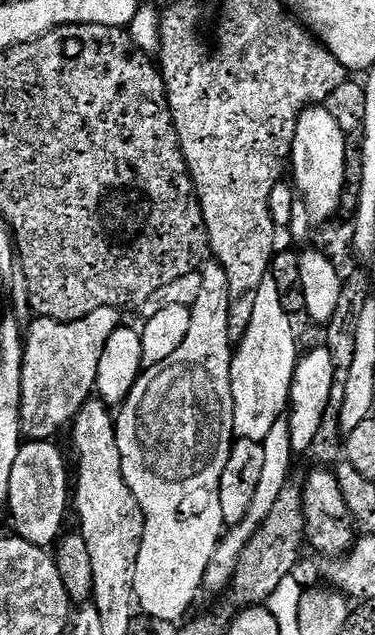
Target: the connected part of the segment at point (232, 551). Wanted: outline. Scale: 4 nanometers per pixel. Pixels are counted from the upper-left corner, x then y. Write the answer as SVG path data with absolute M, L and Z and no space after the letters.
M289 419L278 420L272 426L272 430L268 430L268 438L264 438L260 443L264 450L264 470L261 471L260 480L256 485L256 492L243 520L231 527L218 541L216 550L208 562L208 570L202 579L203 593L214 592L213 594L221 594L226 591L226 587L232 582L232 574L236 574L236 564L240 562L240 554L244 550L244 546L248 546L252 534L261 526L264 518L268 518L268 513L272 511L272 506L276 506L276 498L280 498L280 490L284 490L284 486L291 479L290 459L296 456L296 450L292 446Z

